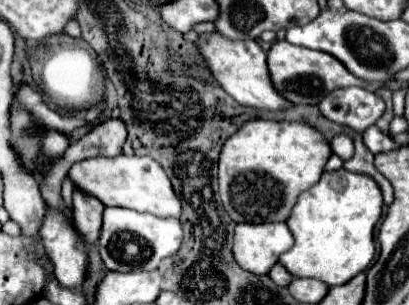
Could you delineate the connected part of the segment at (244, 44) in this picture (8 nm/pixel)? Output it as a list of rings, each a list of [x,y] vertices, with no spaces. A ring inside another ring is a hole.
[[[217,30],[211,34],[199,34],[197,50],[203,56],[209,72],[219,82],[219,86],[231,94],[239,104],[253,106],[259,110],[283,110],[291,104],[273,90],[273,84],[269,82],[269,70],[267,70],[267,54],[261,50],[261,46],[247,38],[247,40],[231,40],[219,34]]]

